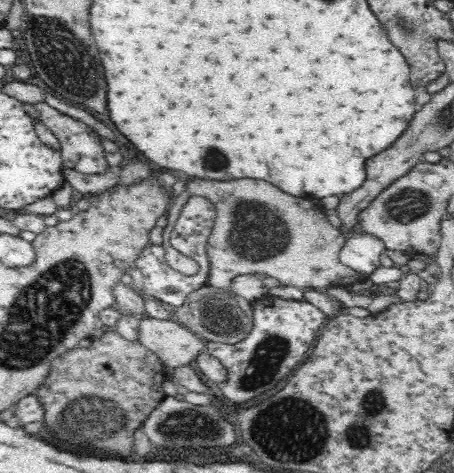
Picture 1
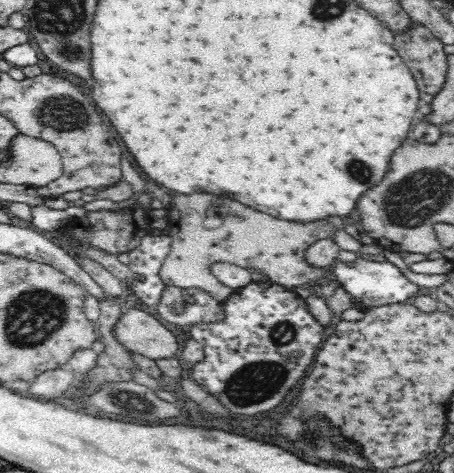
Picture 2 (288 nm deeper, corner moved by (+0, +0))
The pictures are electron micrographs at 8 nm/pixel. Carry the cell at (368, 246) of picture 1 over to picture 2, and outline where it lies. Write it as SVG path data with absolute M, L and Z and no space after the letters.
M358 258L354 262L334 262L332 276L358 300L358 308L362 312L368 312L376 306L390 306L394 302L408 302L412 294L420 292L420 286L406 280L402 272L390 262L376 262L366 258Z

